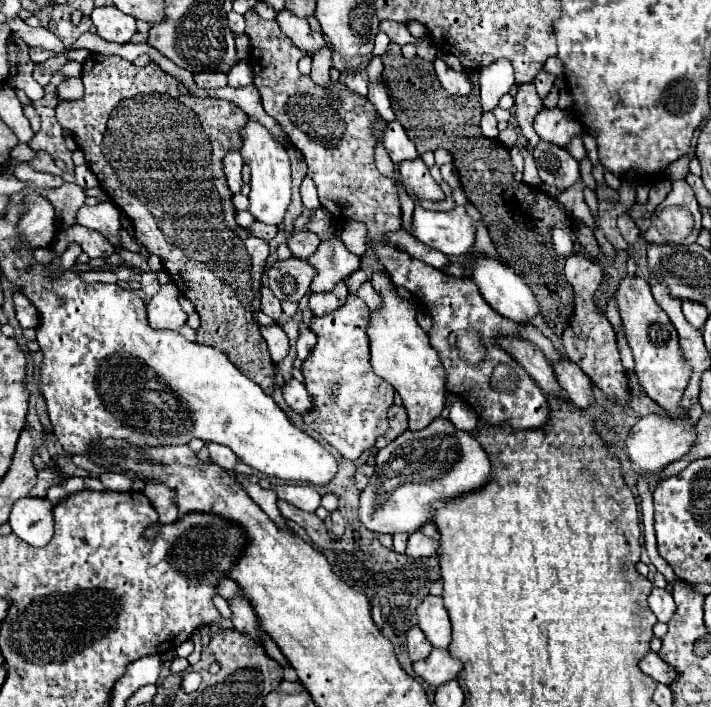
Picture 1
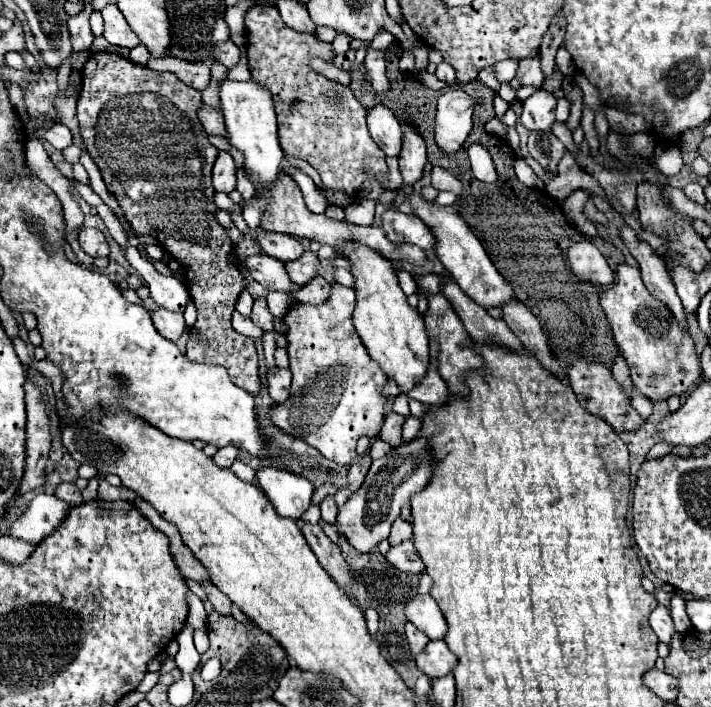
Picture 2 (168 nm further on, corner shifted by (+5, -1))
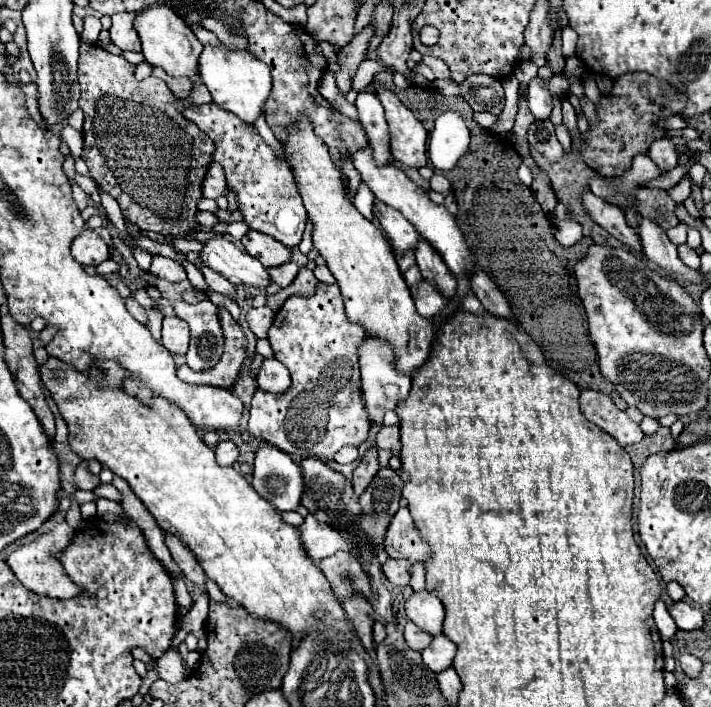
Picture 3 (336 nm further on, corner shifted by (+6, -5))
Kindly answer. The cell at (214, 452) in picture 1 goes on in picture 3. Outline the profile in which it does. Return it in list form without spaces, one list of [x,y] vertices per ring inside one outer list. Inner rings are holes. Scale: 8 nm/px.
[[[232,440],[218,442],[218,446],[216,446],[216,462],[220,466],[232,466],[236,460],[238,460],[238,448],[236,448],[236,444]]]

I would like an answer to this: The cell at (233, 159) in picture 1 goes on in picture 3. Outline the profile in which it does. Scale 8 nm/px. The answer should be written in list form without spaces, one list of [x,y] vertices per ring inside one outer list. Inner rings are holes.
[[[212,164],[208,168],[208,174],[202,182],[202,194],[206,198],[218,198],[226,192],[226,176],[224,176],[224,168],[220,164]]]

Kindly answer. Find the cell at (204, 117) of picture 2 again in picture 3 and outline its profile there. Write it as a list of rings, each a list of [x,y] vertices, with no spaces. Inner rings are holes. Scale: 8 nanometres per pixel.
[[[214,102],[186,108],[184,116],[196,122],[196,126],[214,140],[216,152],[212,158],[214,162],[222,164],[228,188],[236,192],[240,210],[250,228],[262,234],[270,234],[288,248],[298,246],[304,232],[304,204],[290,166],[274,156],[256,128],[246,128],[238,116],[218,108]]]

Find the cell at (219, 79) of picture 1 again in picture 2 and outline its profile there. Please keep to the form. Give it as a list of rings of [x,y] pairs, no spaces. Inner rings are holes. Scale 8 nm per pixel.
[[[151,58],[147,68],[157,70],[157,72],[173,72],[181,82],[185,82],[189,88],[195,90],[203,90],[207,88],[209,80],[211,80],[211,70],[209,64],[191,64],[187,60],[179,60],[179,58]]]

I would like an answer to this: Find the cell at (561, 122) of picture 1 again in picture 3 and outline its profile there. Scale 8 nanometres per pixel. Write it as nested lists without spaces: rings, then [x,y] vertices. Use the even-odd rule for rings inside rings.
[[[532,80],[530,88],[528,88],[528,94],[526,94],[526,100],[528,100],[528,108],[534,116],[534,120],[546,120],[552,112],[552,98],[546,90],[540,88],[540,84],[536,80]]]

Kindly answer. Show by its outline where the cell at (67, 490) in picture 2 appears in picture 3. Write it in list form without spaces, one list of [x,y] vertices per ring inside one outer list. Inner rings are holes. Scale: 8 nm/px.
[[[81,461],[76,468],[74,480],[76,480],[76,488],[80,488],[80,490],[94,490],[96,486],[100,486],[100,478],[96,478],[88,472],[88,462],[86,461]]]

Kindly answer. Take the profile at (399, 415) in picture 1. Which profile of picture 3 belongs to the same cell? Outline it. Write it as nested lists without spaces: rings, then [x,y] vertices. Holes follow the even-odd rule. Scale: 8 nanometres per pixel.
[[[382,426],[376,436],[376,446],[400,452],[400,426]]]

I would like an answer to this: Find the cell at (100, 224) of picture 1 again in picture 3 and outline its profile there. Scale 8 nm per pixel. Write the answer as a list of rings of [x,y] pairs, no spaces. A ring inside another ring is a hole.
[[[210,300],[198,304],[170,302],[178,318],[190,326],[190,348],[186,352],[186,364],[192,370],[212,368],[222,354],[222,330],[218,324],[218,308]]]

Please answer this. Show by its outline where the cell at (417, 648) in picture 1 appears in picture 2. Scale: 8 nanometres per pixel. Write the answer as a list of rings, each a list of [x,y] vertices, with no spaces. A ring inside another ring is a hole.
[[[411,622],[405,624],[405,636],[407,636],[407,642],[409,642],[409,646],[411,646],[413,656],[417,656],[419,652],[423,652],[423,648],[425,648],[427,642],[429,642],[429,638],[427,638],[421,630],[417,630]]]

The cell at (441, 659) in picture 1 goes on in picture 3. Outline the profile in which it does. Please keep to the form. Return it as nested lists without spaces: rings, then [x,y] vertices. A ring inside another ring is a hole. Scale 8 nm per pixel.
[[[444,634],[436,636],[432,640],[432,644],[422,652],[422,660],[424,664],[432,670],[432,672],[442,672],[446,668],[452,666],[452,660],[456,656],[456,644],[450,642]]]

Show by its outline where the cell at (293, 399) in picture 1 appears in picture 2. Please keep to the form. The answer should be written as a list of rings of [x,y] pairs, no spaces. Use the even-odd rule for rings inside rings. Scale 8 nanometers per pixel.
[[[273,368],[267,372],[267,390],[273,402],[285,402],[289,398],[291,386],[291,370],[289,368]]]

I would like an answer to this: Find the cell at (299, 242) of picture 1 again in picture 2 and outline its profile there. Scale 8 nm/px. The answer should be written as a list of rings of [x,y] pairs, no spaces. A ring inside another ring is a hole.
[[[259,232],[255,236],[257,244],[261,246],[261,250],[267,256],[275,256],[277,260],[283,262],[291,262],[297,260],[303,254],[303,246],[299,244],[299,240],[295,240],[293,236],[283,236],[283,234],[271,234],[271,232]]]

